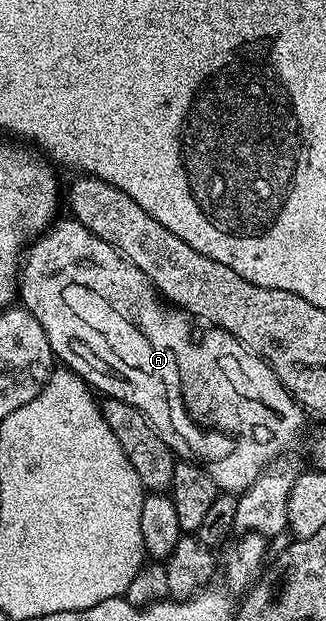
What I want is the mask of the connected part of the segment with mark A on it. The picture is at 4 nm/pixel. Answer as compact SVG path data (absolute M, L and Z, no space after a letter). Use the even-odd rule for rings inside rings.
M74 218L67 219L57 219L47 231L35 237L27 245L18 273L19 303L27 308L30 314L34 314L42 330L46 330L46 342L50 342L53 357L59 363L61 360L64 363L61 365L67 371L75 372L97 393L105 392L103 394L105 397L125 400L130 406L139 410L156 427L156 433L168 443L173 453L181 461L198 464L204 468L206 474L214 478L216 487L221 493L239 494L246 491L267 470L269 464L279 461L287 453L284 451L291 446L292 439L299 434L300 427L304 424L305 409L301 408L300 403L289 394L286 386L282 386L278 374L274 374L272 367L255 352L251 352L242 342L238 342L238 338L234 338L221 328L201 326L187 312L175 306L169 306L148 281L146 274L142 274L142 270L134 266L134 262L130 262L116 248L111 248L106 242L102 242L102 238L86 230L86 226L82 226Z

